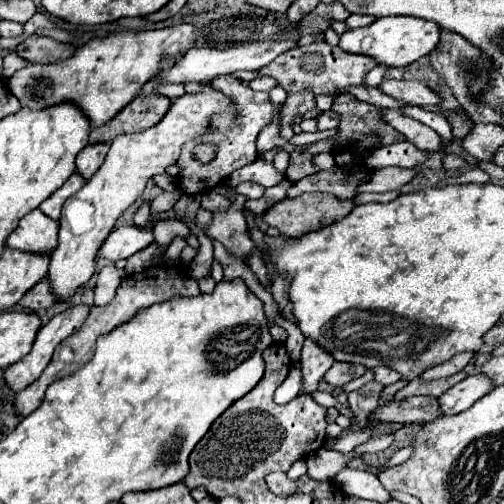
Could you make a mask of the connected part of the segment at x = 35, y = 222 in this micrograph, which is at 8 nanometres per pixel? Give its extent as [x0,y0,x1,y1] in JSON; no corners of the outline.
[6,208,58,252]

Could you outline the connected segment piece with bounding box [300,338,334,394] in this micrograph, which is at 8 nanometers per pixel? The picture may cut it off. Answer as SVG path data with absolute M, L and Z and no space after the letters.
M306 338L300 364L302 364L302 374L304 374L304 390L310 394L316 390L326 370L334 364L334 358L326 350L320 350L320 346L312 342L312 338Z

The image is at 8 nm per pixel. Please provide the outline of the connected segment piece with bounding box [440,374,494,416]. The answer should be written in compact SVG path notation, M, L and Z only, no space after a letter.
M474 374L452 386L444 396L440 396L440 408L444 416L460 414L468 410L476 400L486 396L492 390L492 382L484 374Z

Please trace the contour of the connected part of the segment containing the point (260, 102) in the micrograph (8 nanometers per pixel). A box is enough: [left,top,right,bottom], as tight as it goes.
[178,76,278,194]

